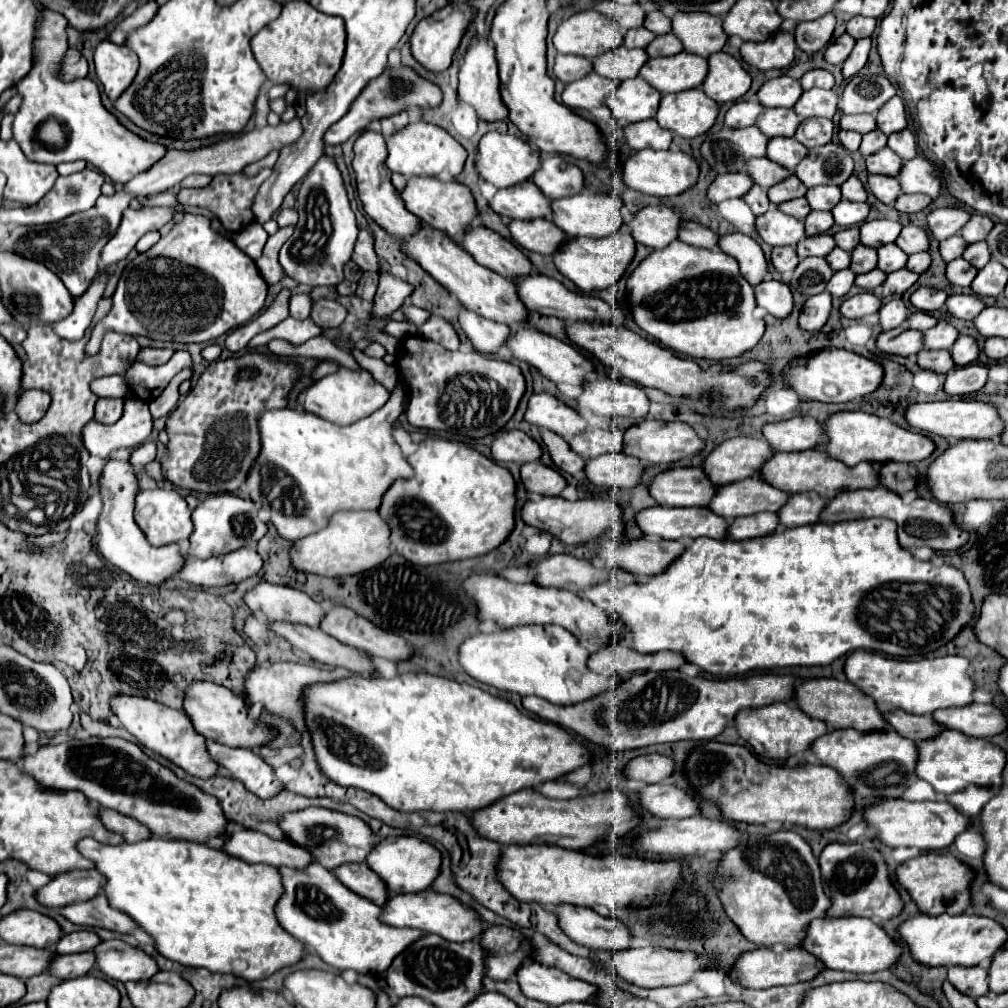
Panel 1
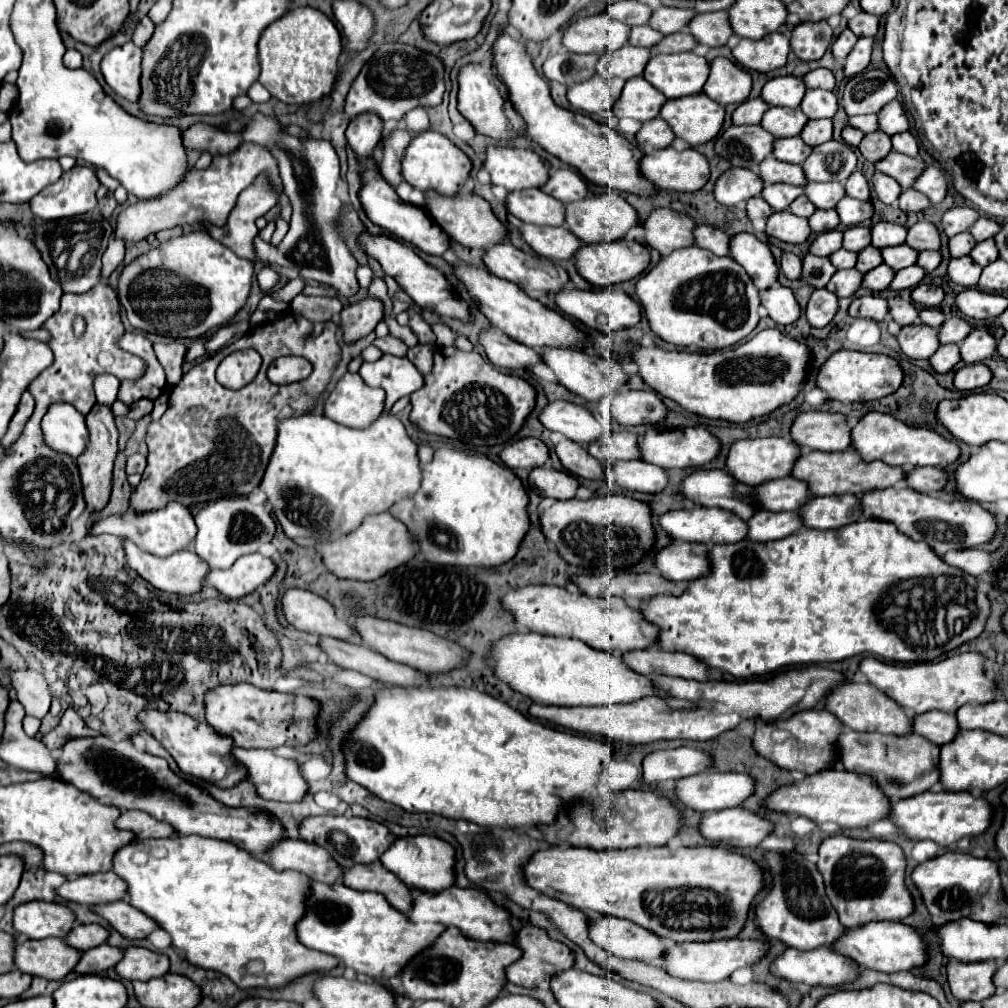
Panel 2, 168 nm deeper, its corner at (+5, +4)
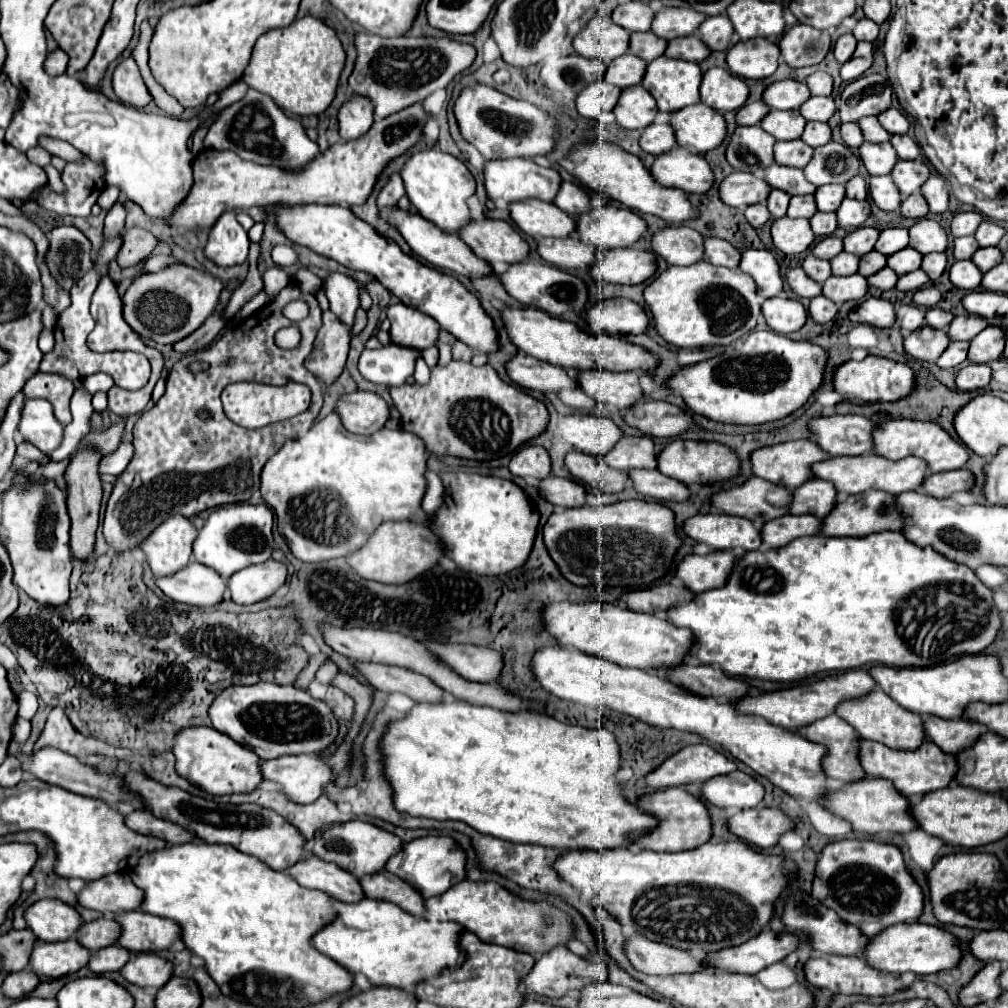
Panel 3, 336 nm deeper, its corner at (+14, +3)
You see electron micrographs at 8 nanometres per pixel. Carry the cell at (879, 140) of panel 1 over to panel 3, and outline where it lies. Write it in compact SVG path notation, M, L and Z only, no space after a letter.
M864 141L858 147L858 153L860 153L860 159L870 175L888 175L898 159L896 151L890 143L874 145L870 141Z

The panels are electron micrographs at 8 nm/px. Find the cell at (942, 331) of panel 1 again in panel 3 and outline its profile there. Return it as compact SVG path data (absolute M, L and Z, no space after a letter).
M958 315L954 317L954 321L948 325L946 333L950 337L950 341L970 341L972 337L976 337L982 329L986 329L990 325L988 319L982 317L974 317L974 315Z

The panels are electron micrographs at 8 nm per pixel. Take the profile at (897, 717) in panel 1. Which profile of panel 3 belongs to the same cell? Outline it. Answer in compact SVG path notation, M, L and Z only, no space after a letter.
M926 717L924 719L924 735L928 741L936 743L944 753L956 755L962 749L968 749L976 737L986 733L984 725L966 721L966 719L940 719L940 717Z

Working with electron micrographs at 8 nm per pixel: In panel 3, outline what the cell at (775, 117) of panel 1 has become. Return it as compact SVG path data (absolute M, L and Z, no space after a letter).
M772 109L762 121L760 127L770 133L772 137L776 137L778 141L784 139L798 139L804 131L806 119L800 115L798 109L790 109L790 111L776 111Z

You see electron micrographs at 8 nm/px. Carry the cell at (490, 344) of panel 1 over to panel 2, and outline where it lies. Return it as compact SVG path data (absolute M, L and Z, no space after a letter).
M489 328L481 334L481 344L487 352L487 358L505 370L527 370L533 364L543 362L541 354L533 348L527 348L519 342L513 342L507 334L499 332L499 328Z

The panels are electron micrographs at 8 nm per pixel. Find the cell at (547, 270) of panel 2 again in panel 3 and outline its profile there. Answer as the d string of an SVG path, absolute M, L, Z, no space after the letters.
M520 261L520 263L510 263L506 269L502 269L498 273L498 279L504 285L504 289L514 299L518 299L522 305L542 309L550 315L556 315L560 319L566 319L566 321L572 321L576 325L586 327L586 323L580 319L580 313L586 309L586 305L590 301L588 301L586 285L578 277L574 277L558 267L546 265L546 263L538 265L534 261Z

